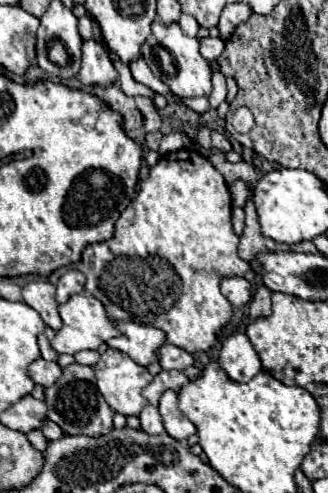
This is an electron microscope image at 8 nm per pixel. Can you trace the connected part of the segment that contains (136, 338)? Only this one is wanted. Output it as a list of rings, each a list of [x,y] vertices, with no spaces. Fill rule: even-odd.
[[[117,323],[121,331],[119,337],[109,341],[109,347],[127,353],[139,365],[151,365],[159,361],[157,351],[167,343],[165,331],[151,327],[151,325],[137,325],[137,323]]]

